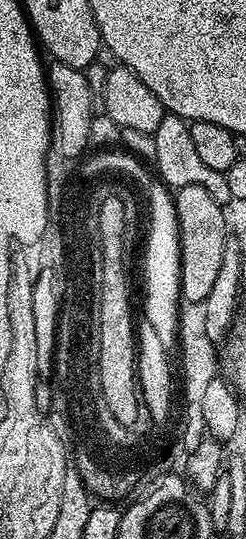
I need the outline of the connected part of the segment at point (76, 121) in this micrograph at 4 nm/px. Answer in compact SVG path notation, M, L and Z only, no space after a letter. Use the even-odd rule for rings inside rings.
M52 61L46 67L47 85L51 95L51 143L47 145L47 155L51 158L51 176L48 183L53 184L65 176L65 164L73 164L79 150L88 153L90 143L90 122L97 113L97 98L91 95L91 82L84 71L69 68L69 64Z

